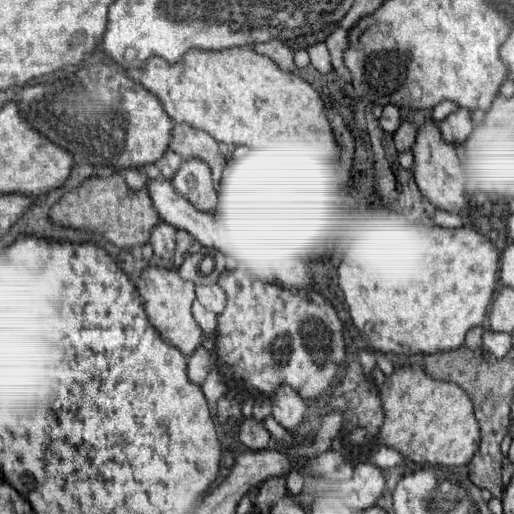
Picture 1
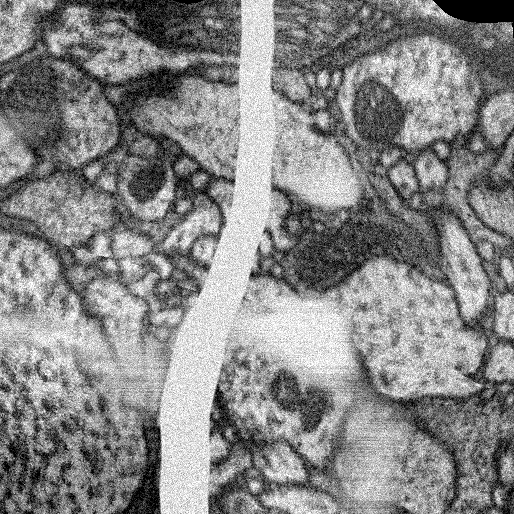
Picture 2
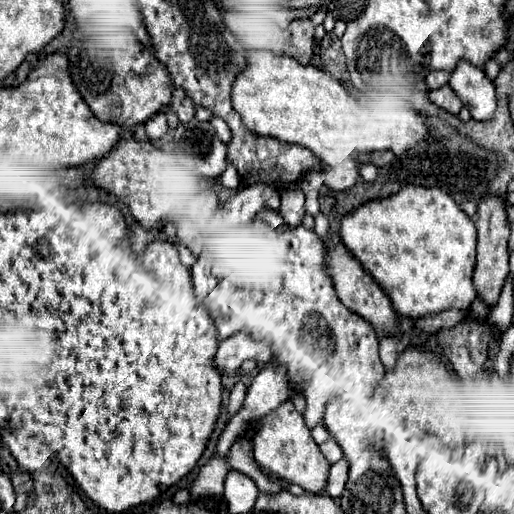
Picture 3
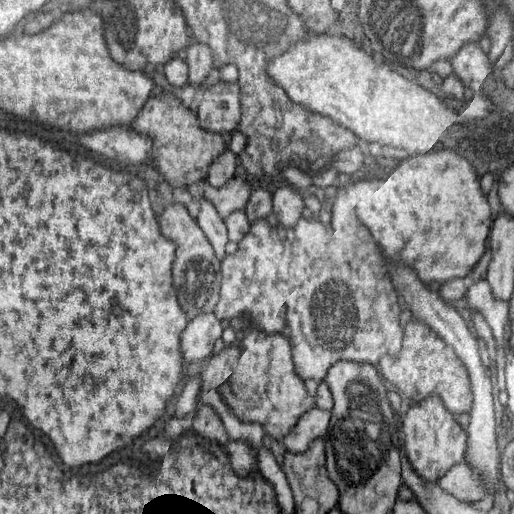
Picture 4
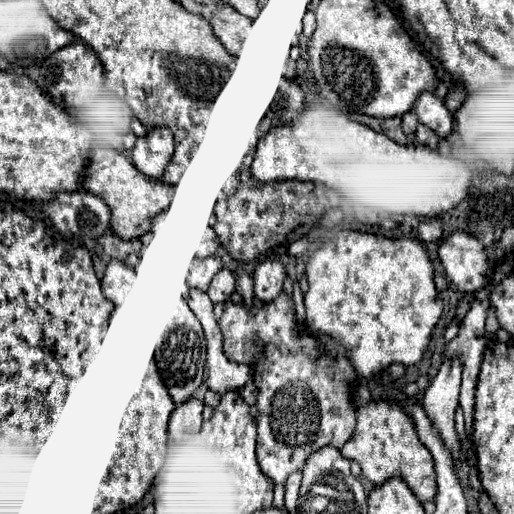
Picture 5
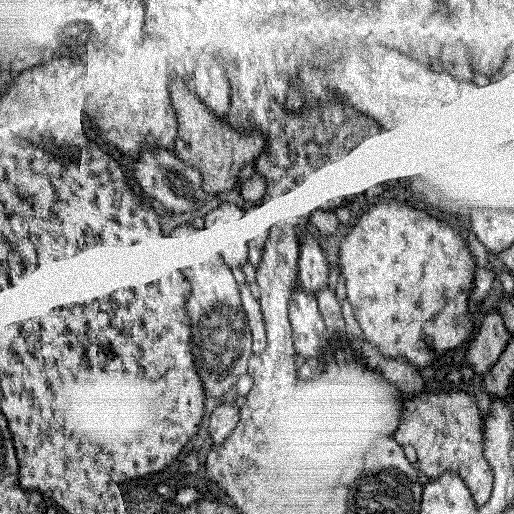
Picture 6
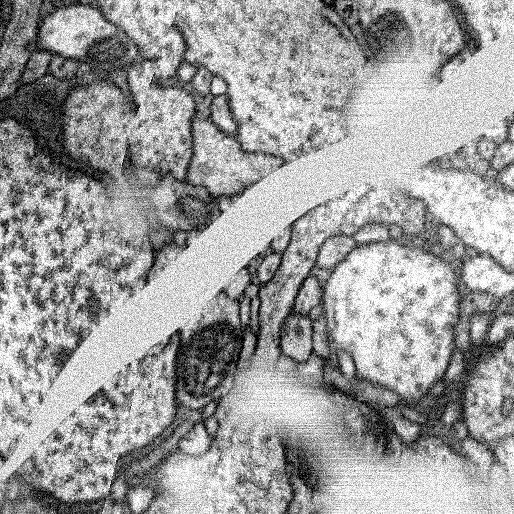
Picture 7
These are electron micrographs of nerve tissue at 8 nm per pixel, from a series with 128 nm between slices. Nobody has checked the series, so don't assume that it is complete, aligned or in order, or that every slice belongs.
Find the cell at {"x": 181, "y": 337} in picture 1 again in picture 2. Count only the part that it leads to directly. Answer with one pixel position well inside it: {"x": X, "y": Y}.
{"x": 122, "y": 311}

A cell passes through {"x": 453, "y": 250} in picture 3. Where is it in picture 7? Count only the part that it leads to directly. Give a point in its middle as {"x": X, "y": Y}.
{"x": 390, "y": 302}

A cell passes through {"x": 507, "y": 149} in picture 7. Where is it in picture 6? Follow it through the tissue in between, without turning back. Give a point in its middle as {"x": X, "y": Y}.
{"x": 456, "y": 60}

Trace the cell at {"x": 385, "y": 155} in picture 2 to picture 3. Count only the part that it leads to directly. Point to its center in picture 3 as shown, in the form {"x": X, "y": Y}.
{"x": 436, "y": 79}

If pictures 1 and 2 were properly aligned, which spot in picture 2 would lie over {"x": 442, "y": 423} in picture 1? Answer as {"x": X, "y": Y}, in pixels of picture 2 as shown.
{"x": 426, "y": 478}

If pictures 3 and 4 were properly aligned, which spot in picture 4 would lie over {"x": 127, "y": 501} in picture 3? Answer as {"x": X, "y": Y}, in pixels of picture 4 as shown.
{"x": 95, "y": 465}

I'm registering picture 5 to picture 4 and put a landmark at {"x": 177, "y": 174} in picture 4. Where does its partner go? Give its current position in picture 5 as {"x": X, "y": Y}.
{"x": 114, "y": 227}

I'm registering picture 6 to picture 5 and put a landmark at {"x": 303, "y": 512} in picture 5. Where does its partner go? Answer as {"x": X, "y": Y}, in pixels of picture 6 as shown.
{"x": 353, "y": 494}

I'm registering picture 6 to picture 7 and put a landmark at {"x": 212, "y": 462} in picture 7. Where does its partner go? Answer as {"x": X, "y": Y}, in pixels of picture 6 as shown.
{"x": 235, "y": 456}

